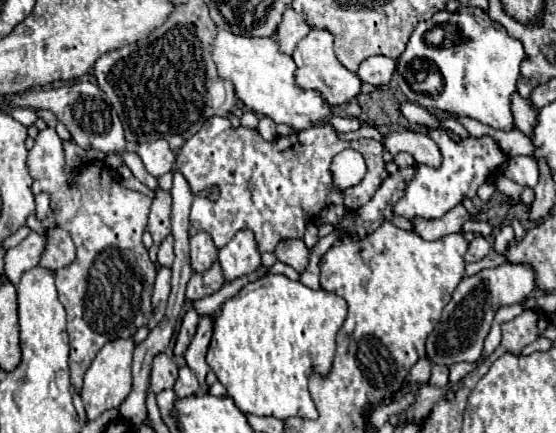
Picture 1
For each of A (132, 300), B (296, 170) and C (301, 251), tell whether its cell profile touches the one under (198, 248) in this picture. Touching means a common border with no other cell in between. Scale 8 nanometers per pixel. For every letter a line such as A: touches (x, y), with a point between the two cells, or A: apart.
A: apart
B: touches (211, 237)
C: apart

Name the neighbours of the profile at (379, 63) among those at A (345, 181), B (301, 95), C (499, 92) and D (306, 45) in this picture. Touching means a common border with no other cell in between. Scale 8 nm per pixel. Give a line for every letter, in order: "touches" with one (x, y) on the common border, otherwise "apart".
A: apart
B: apart
C: touches (395, 70)
D: touches (359, 77)

